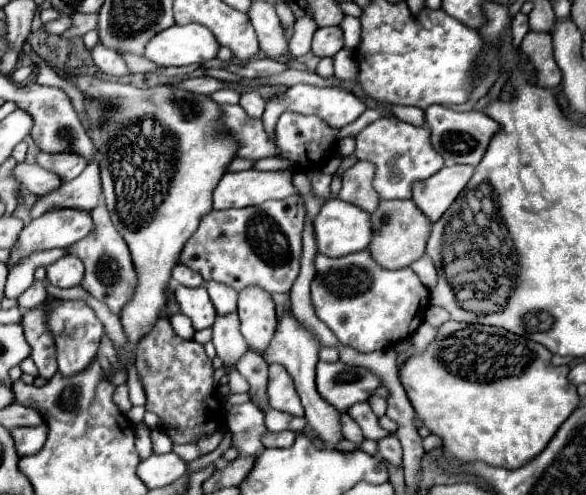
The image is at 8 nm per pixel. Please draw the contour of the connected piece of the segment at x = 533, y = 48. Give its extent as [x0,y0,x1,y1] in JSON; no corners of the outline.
[520,32,560,86]

